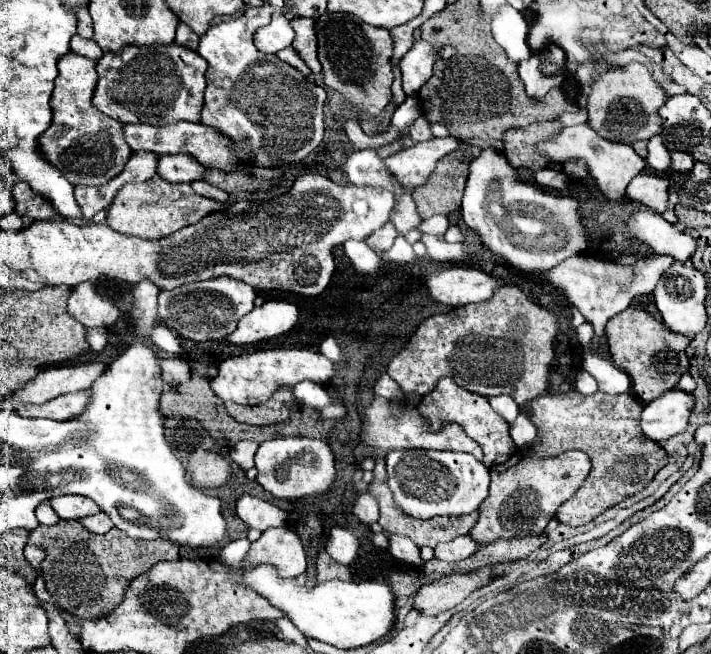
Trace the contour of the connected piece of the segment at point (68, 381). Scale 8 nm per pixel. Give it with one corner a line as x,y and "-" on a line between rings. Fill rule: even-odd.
91,362
91,364
79,364
79,366
53,366
43,372
39,372
27,386
23,386
19,392
9,394
3,400
3,408
13,410
21,400
29,404
43,404
51,398
57,398
61,394
89,390
91,384
103,376
107,370
105,364

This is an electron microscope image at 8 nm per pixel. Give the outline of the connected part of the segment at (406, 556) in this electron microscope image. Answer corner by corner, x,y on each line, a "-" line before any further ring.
387,534
389,538
389,552
405,562
407,566
421,566
423,560
421,560
421,550
417,548
415,542
411,542
411,538
407,536
399,536
399,534

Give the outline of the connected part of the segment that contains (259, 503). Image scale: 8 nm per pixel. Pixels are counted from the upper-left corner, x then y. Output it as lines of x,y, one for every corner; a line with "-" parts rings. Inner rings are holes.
243,494
237,500
237,516
255,530
267,530
271,526
285,526
287,520
287,512
281,510
279,506
265,502
261,498

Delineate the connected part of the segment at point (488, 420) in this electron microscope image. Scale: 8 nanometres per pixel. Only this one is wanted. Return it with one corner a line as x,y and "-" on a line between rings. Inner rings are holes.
451,378
439,380
437,388
431,394
427,394
419,404
419,412
433,424
433,430
439,430
443,422
457,422
483,448
483,464
487,468
507,462
515,452
515,444
509,436
509,426
507,422
503,422
503,418
499,418
499,414
495,414
495,410
491,410
489,400
485,396
459,388

